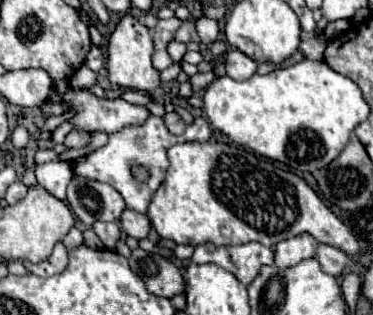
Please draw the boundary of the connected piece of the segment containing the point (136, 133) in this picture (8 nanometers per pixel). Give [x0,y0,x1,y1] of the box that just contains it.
[73,117,211,213]

